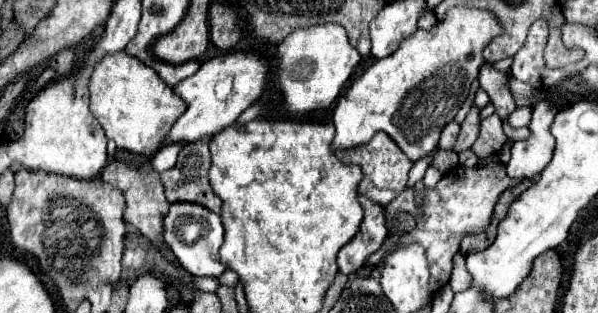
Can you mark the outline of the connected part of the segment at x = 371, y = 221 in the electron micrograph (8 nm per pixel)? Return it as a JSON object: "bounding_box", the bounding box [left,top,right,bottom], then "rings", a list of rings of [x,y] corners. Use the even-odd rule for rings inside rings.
{"bounding_box":[338,197,388,275],"rings":[[[360,197],[360,205],[364,209],[362,229],[338,253],[338,267],[342,275],[354,275],[358,269],[362,269],[366,265],[366,259],[376,253],[388,237],[384,209],[366,197]]]}

